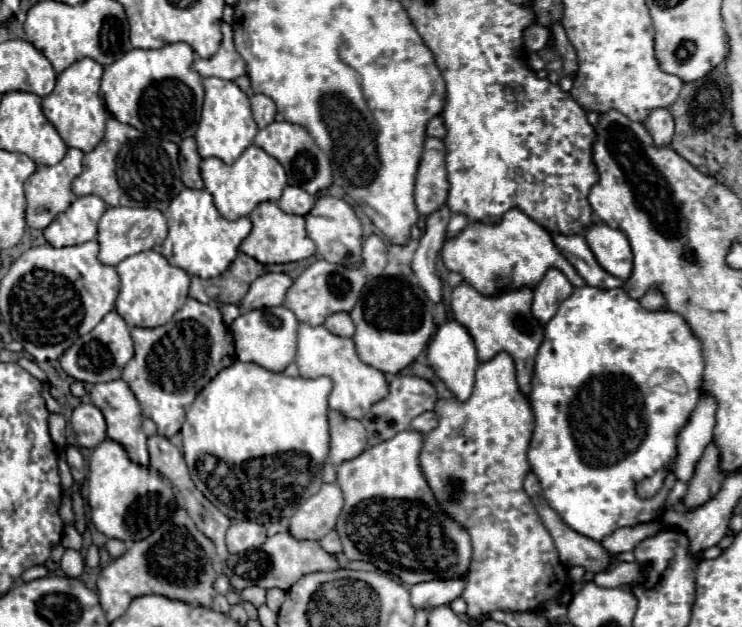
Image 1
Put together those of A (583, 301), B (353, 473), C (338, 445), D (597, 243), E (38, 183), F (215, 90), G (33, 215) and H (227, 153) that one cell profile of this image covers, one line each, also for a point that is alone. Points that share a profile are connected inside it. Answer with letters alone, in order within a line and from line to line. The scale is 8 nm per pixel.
A
B
C
D
E G
F H

